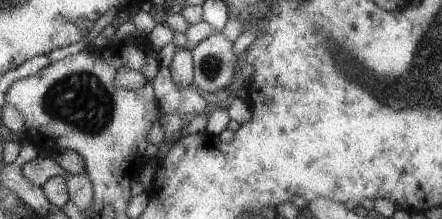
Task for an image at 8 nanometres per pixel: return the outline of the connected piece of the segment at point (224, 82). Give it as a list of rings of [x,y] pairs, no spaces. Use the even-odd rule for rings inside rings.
[[[221,32],[210,35],[192,49],[193,86],[209,94],[234,87],[238,60]]]

